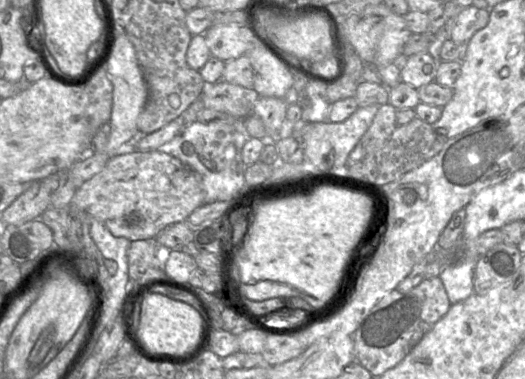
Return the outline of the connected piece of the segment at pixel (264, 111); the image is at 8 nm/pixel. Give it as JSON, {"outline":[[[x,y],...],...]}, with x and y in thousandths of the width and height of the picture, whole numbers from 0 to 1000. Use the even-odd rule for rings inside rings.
{"outline":[[[493,256],[482,285],[482,301],[493,306],[509,346],[509,372],[552,359],[566,332],[550,332],[545,314],[549,272],[541,259]]]}

